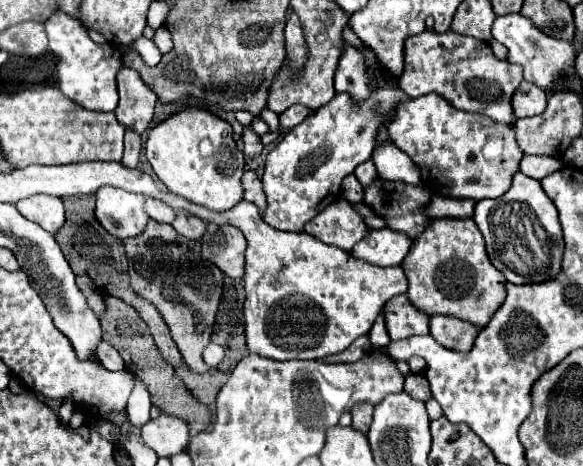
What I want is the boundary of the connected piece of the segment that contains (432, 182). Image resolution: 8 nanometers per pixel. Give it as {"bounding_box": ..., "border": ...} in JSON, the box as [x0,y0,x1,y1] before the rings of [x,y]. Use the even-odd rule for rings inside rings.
{"bounding_box":[388,94,524,200],"border":[[[438,94],[400,102],[388,132],[392,142],[420,168],[422,184],[438,196],[474,200],[498,198],[512,184],[512,174],[518,172],[518,164],[524,156],[524,152],[516,146],[514,128],[496,124],[482,114],[456,110]],[[488,142],[496,150],[484,154],[484,146]]]}

